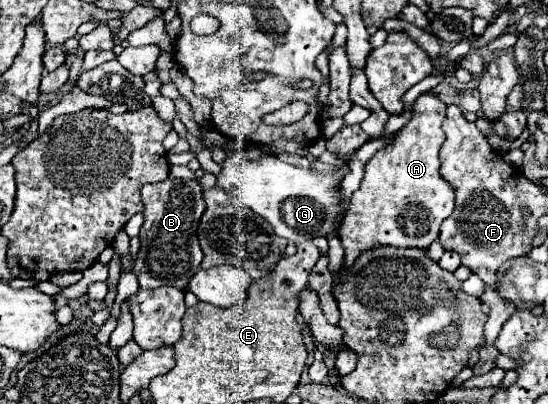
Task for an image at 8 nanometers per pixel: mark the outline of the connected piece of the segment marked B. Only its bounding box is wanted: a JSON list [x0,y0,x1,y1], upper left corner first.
[132,178,204,290]

